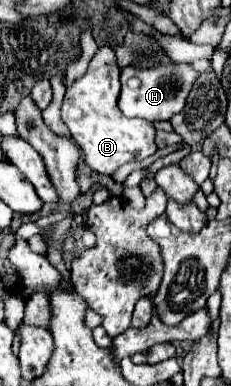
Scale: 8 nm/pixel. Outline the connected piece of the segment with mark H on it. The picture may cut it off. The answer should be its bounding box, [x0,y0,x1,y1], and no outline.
[119,64,199,122]

